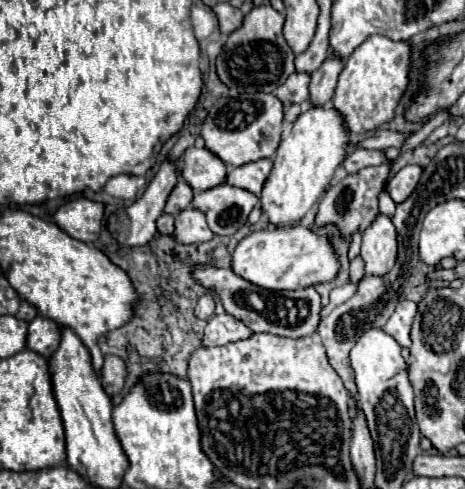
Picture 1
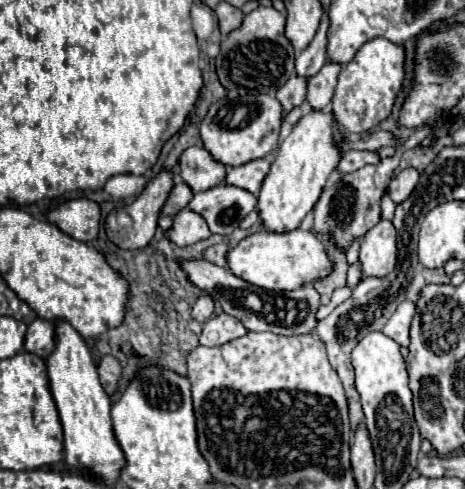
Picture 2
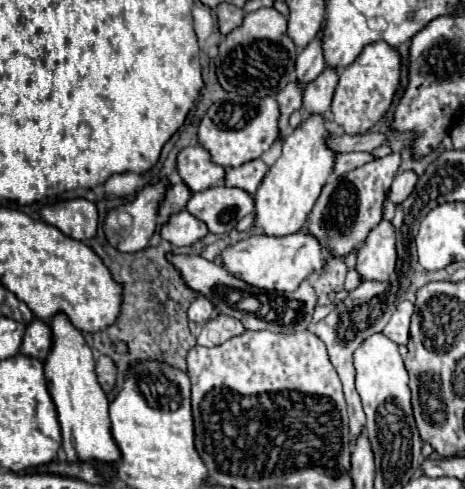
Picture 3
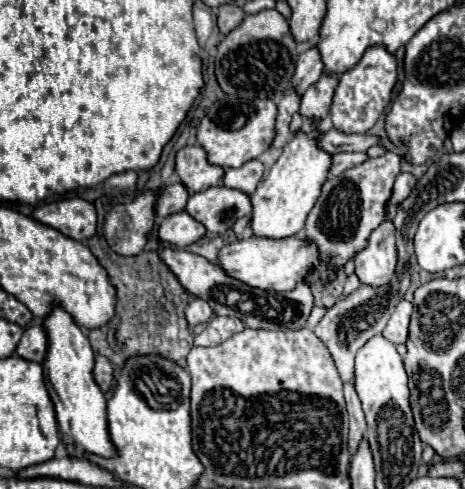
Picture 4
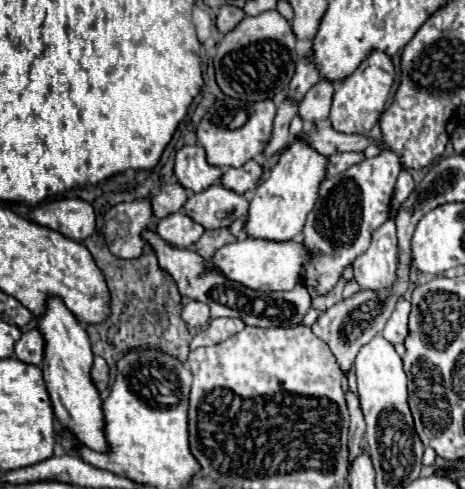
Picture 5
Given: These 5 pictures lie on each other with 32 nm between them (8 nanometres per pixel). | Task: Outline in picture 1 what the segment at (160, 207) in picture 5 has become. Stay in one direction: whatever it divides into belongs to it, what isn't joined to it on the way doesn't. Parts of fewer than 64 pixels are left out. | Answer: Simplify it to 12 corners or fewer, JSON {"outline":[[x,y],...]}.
{"outline":[[184,180],[170,192],[164,212],[176,216],[192,202]]}

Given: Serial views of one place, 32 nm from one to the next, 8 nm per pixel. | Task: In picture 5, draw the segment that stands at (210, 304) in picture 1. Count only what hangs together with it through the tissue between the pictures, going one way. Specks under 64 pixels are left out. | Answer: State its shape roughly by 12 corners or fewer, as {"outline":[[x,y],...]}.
{"outline":[[190,300],[182,310],[182,320],[190,328],[204,328],[210,308]]}

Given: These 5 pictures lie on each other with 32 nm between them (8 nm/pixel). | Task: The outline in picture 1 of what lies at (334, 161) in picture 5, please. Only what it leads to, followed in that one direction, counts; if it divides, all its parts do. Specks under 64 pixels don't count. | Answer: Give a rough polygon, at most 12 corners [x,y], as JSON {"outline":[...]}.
{"outline":[[350,150],[342,162],[348,174],[386,162],[382,150]]}

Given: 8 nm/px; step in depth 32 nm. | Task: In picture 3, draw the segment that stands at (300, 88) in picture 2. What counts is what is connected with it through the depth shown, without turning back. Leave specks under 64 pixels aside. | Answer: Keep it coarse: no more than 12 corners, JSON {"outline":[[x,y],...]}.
{"outline":[[298,80],[278,92],[280,130],[288,116],[302,106],[304,88]]}

